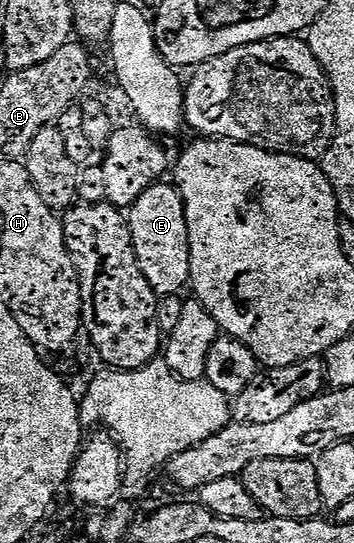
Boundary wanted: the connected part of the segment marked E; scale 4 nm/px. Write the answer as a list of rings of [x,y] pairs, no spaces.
[[[160,181],[150,187],[129,211],[131,236],[141,273],[145,273],[149,285],[160,297],[179,295],[182,287],[186,288],[191,281],[191,242],[187,228],[187,210],[178,186],[168,183]]]

